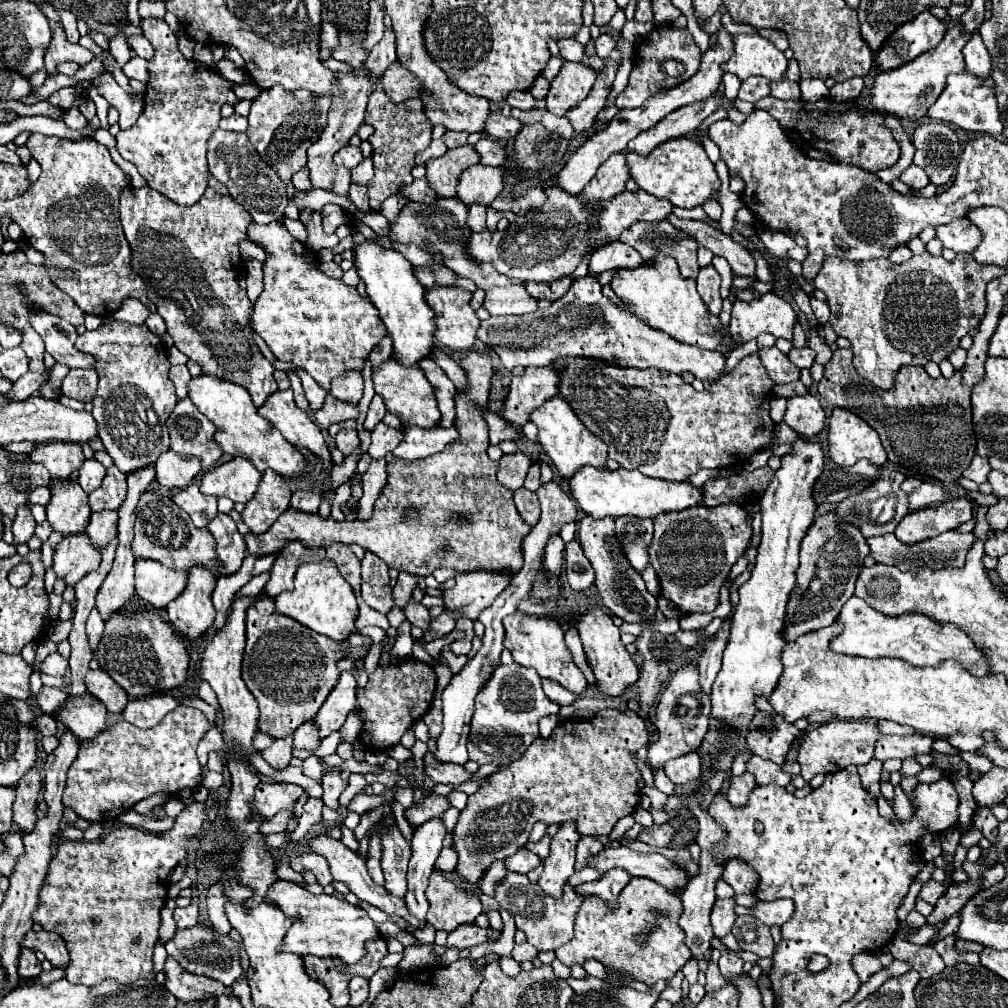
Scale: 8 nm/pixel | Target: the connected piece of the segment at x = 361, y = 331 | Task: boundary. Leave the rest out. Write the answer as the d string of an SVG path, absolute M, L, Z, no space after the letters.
M276 221L268 225L252 223L248 229L248 237L262 245L268 253L268 259L264 263L264 291L254 305L252 327L268 343L274 357L278 361L292 363L296 369L304 369L326 391L330 391L330 381L342 375L344 369L362 371L366 357L370 355L374 345L378 345L378 341L386 335L386 327L378 317L378 309L368 299L364 299L356 291L356 287L348 287L340 279L326 277L318 269L314 253L296 239L292 239L292 235Z

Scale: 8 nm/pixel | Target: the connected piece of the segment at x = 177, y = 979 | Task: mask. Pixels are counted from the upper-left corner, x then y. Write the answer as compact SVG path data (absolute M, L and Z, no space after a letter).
M168 957L166 959L166 989L180 1001L204 1001L204 999L216 999L220 995L230 995L230 987L224 987L220 981L206 979L200 975L192 975L182 971L182 967Z

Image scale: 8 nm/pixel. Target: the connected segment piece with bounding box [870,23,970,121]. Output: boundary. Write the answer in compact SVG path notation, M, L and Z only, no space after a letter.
M956 23L954 27L948 29L942 43L938 47L934 47L932 51L918 55L914 61L894 69L894 71L880 71L872 85L872 91L870 91L872 111L876 111L880 115L894 115L900 119L910 119L910 121L920 121L922 117L926 117L930 105L940 97L940 93L946 85L946 77L950 73L964 71L962 47L970 39L970 33L962 33L960 29L962 29L962 25Z

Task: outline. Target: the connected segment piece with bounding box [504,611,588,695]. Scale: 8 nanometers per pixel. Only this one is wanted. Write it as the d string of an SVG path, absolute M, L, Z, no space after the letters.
M512 613L504 621L506 625L506 641L504 647L512 653L514 661L524 667L534 667L540 677L558 681L564 689L572 691L574 695L582 695L588 687L586 677L578 669L578 665L572 661L572 653L564 643L564 631L560 623L552 617L538 617L538 615L526 615L526 613Z

